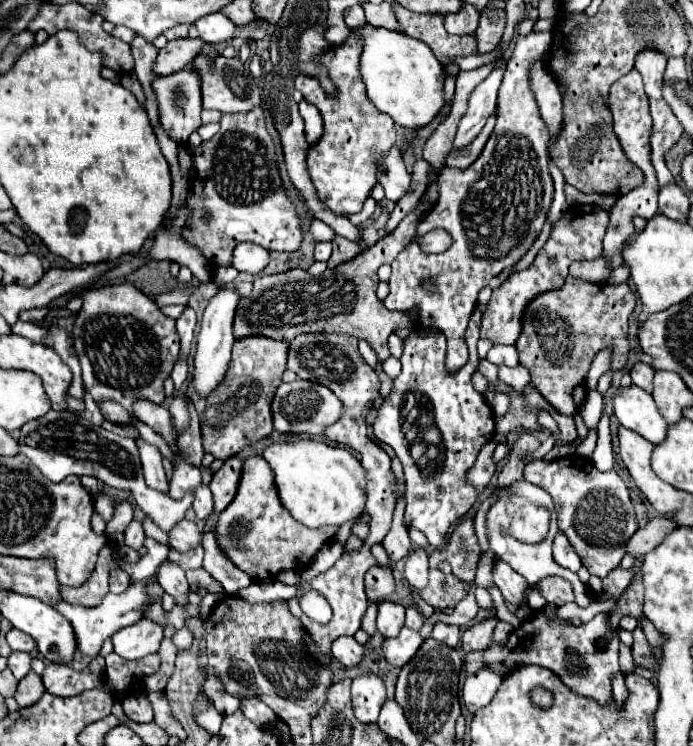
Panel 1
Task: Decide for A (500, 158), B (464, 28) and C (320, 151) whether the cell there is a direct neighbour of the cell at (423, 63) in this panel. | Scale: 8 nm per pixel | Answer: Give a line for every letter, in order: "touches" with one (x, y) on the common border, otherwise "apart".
A: apart
B: apart
C: touches (363, 81)

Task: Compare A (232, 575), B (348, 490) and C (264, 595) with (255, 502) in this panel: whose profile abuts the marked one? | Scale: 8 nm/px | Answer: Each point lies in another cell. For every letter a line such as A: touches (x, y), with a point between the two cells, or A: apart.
A: touches (230, 559)
B: touches (284, 505)
C: touches (265, 580)

